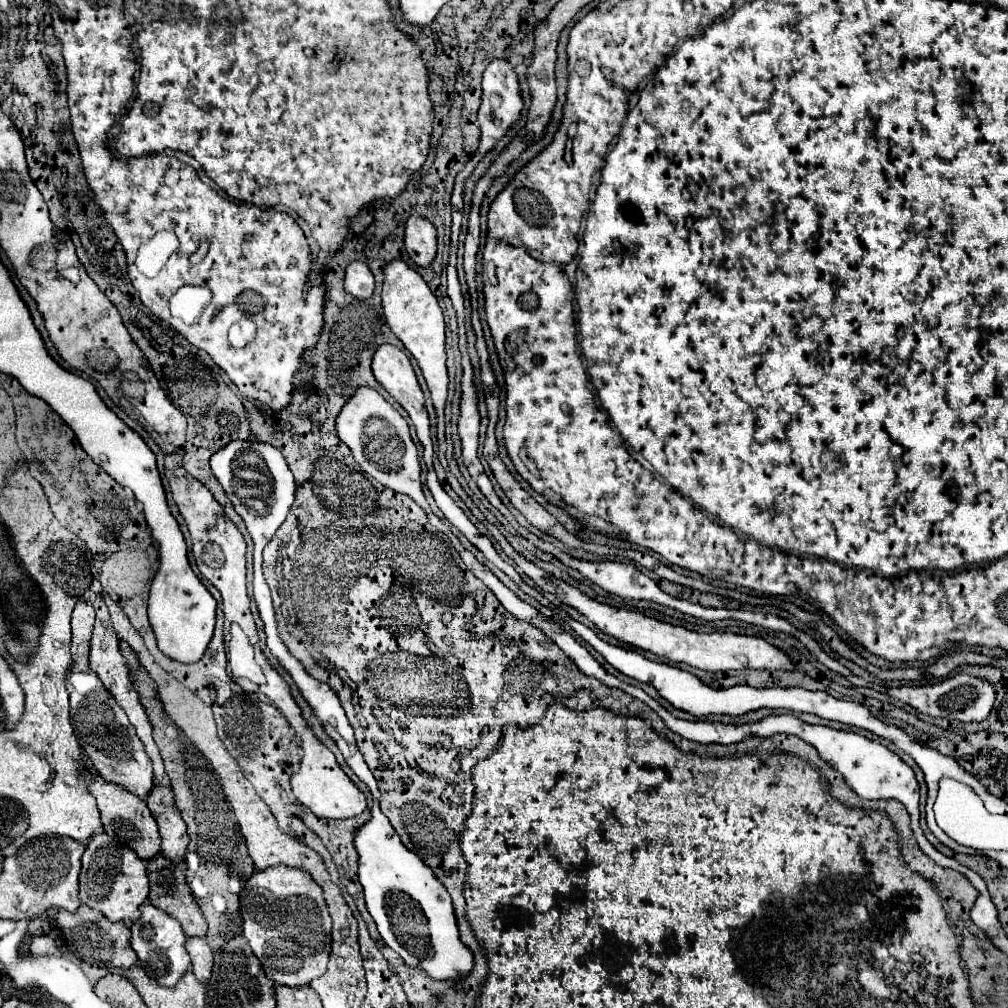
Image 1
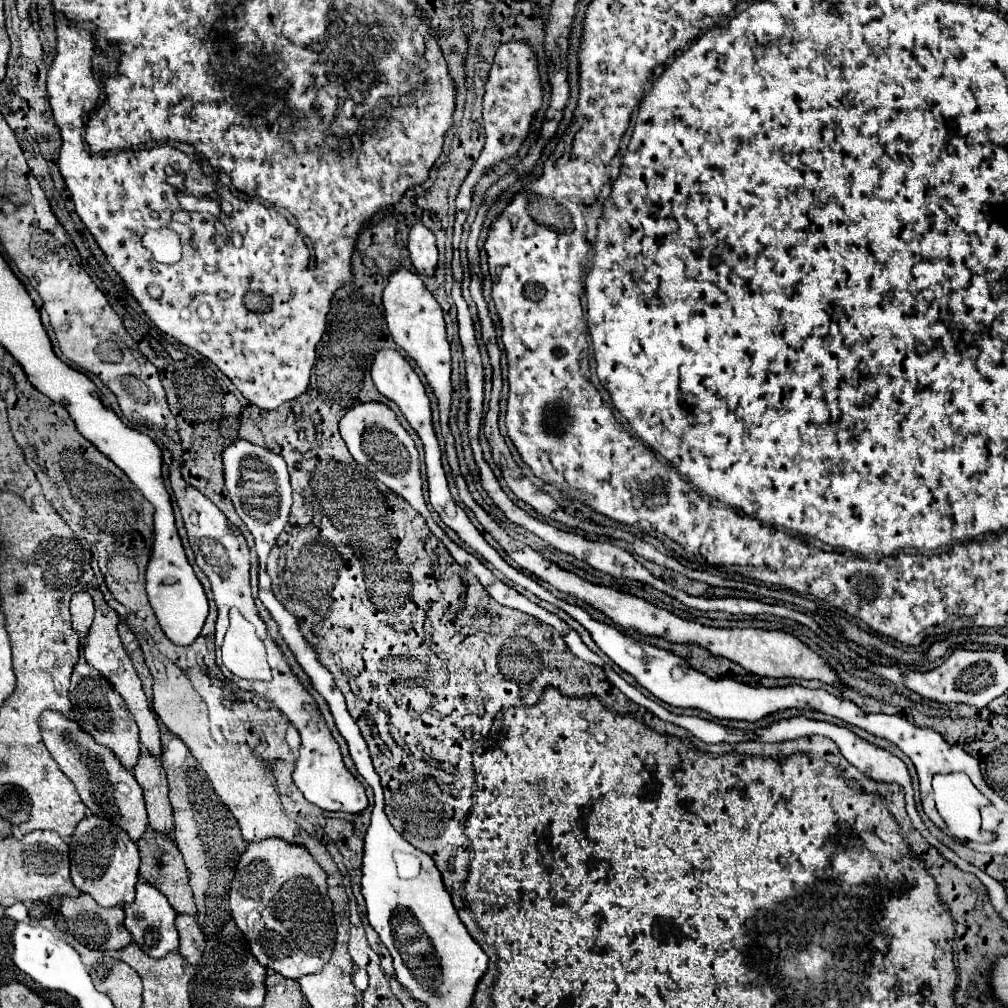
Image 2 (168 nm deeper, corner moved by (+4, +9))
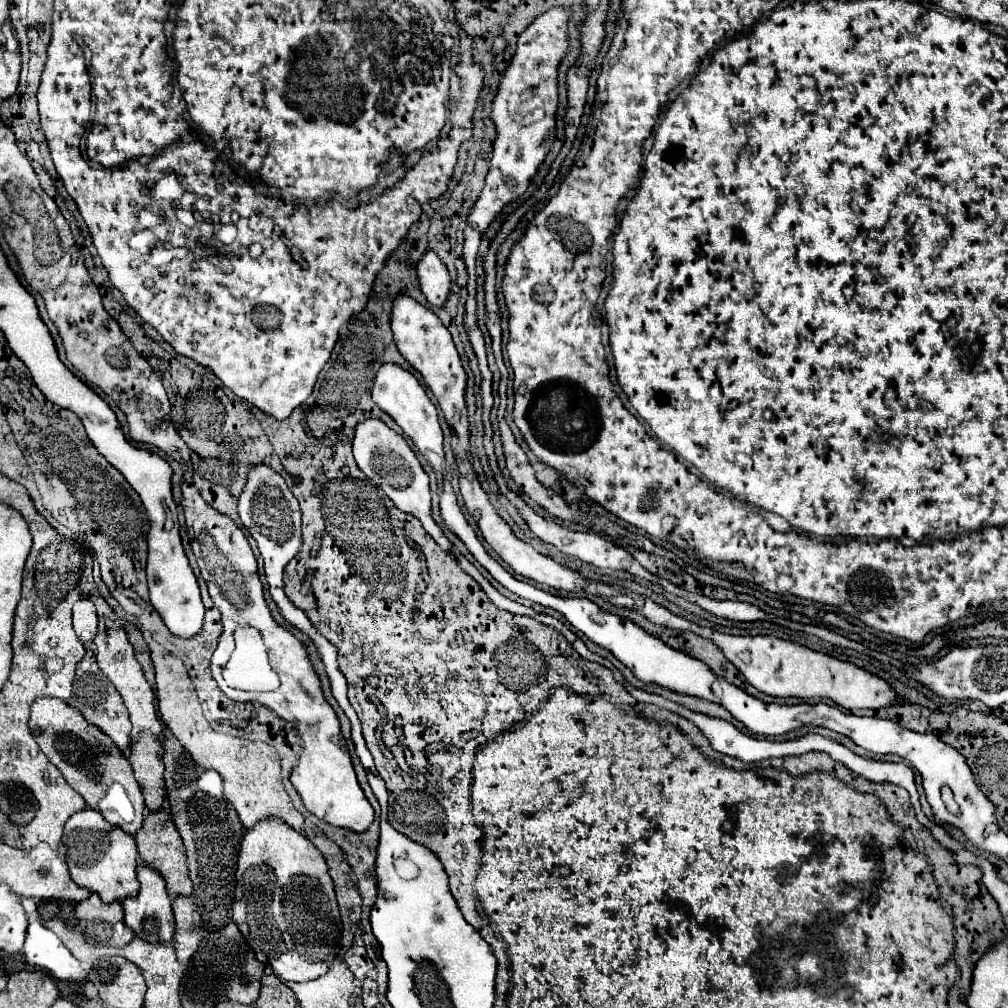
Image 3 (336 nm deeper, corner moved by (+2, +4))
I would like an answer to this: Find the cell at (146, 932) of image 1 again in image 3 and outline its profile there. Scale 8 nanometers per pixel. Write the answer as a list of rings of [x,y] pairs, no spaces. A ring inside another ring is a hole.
[[[138,863],[136,867],[138,873],[138,881],[140,881],[140,891],[136,897],[126,897],[122,901],[124,907],[124,921],[130,929],[134,929],[136,937],[146,939],[150,943],[160,943],[160,941],[172,941],[172,933],[174,933],[174,913],[170,909],[170,897],[166,893],[166,883],[160,877],[160,873],[152,867],[148,867],[146,863]]]

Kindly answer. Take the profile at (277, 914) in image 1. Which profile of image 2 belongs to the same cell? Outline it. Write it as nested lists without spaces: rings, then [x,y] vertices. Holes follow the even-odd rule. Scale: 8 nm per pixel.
[[[274,838],[248,844],[230,884],[230,908],[236,926],[244,932],[252,954],[264,968],[298,980],[300,976],[318,972],[330,960],[336,942],[336,926],[332,918],[332,902],[326,894],[326,874],[304,848]]]

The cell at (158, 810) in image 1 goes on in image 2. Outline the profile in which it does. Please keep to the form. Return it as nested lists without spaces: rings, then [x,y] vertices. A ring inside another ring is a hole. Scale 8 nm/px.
[[[142,754],[132,772],[144,790],[150,826],[156,832],[166,832],[166,834],[174,832],[174,816],[172,816],[172,806],[168,802],[168,780],[160,760]]]

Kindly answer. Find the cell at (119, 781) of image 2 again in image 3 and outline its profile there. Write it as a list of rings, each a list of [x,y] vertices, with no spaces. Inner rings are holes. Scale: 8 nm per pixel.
[[[38,697],[30,707],[30,729],[44,755],[60,769],[72,789],[76,789],[90,809],[100,811],[104,819],[136,835],[144,821],[144,797],[134,779],[132,765],[126,755],[112,743],[112,739],[88,723],[76,707],[70,707],[58,697]]]

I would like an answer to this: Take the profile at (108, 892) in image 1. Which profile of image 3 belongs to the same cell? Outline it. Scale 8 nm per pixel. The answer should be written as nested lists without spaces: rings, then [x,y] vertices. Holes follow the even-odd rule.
[[[84,809],[68,817],[64,825],[64,839],[66,845],[66,863],[70,875],[76,885],[98,893],[104,903],[124,901],[126,897],[134,897],[138,893],[138,879],[136,879],[136,857],[138,849],[134,837],[120,827],[110,825],[100,811]]]

